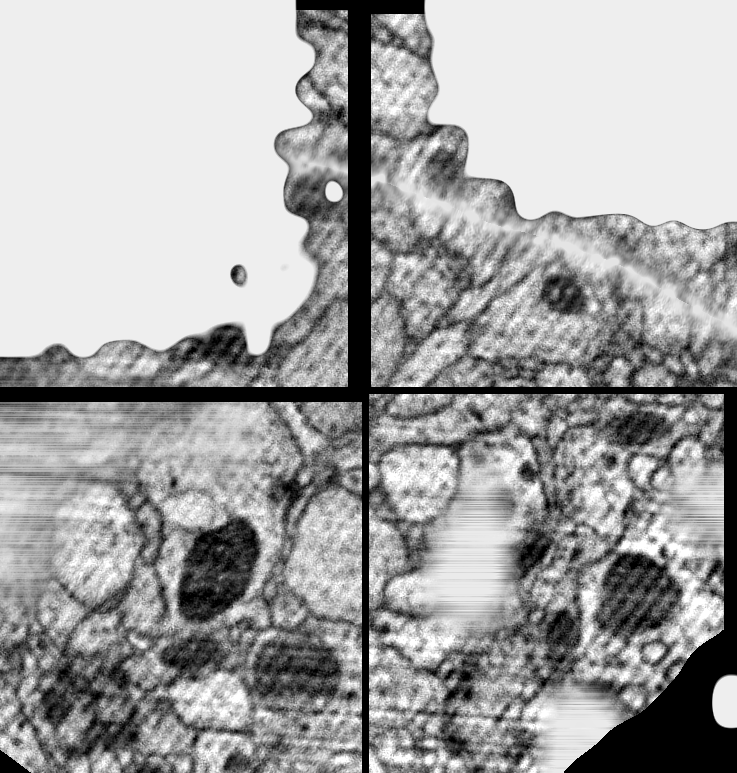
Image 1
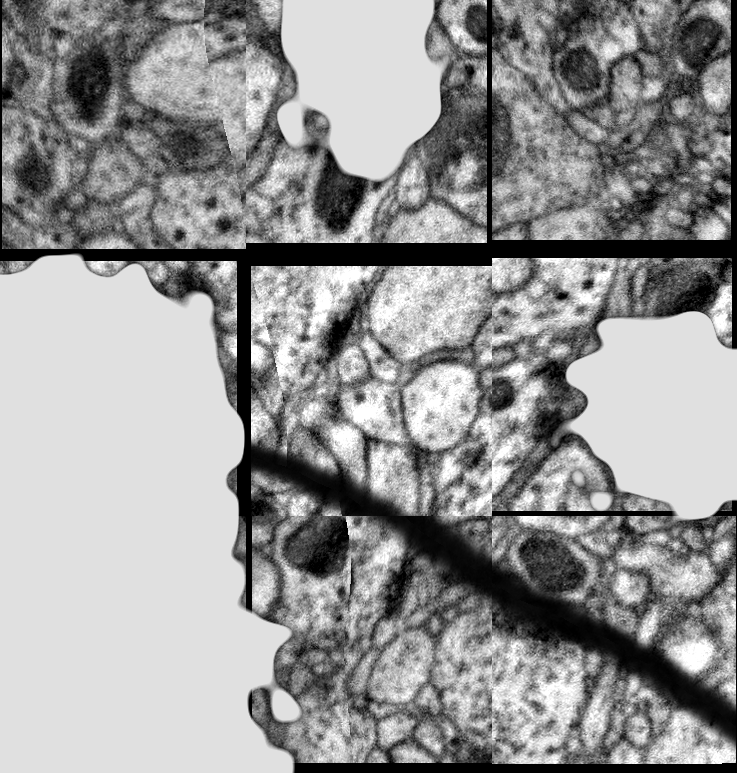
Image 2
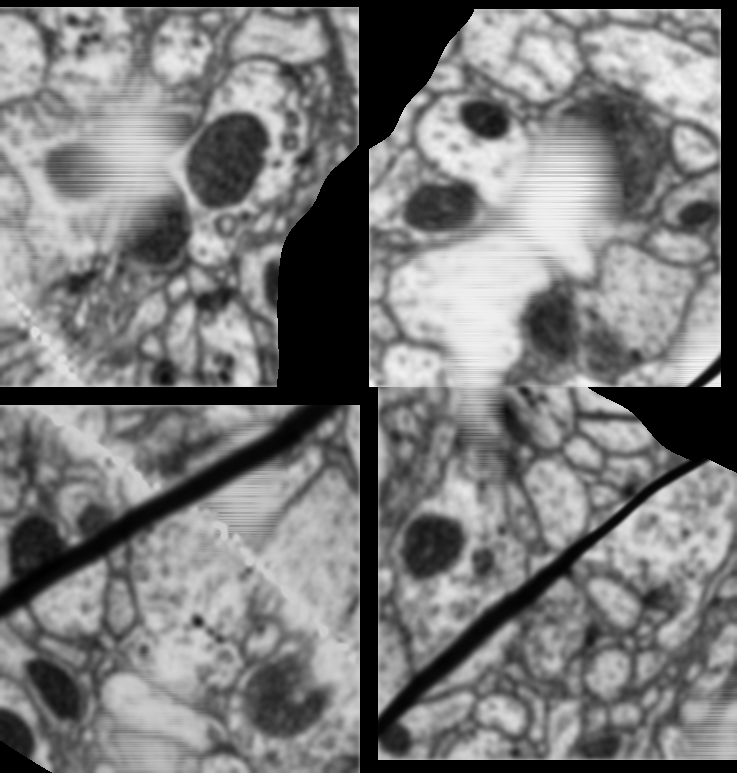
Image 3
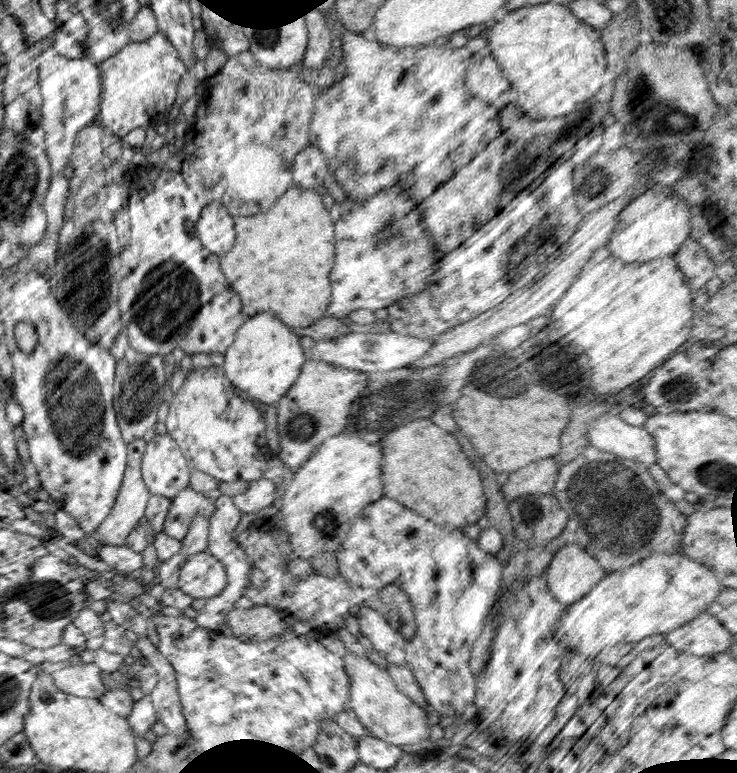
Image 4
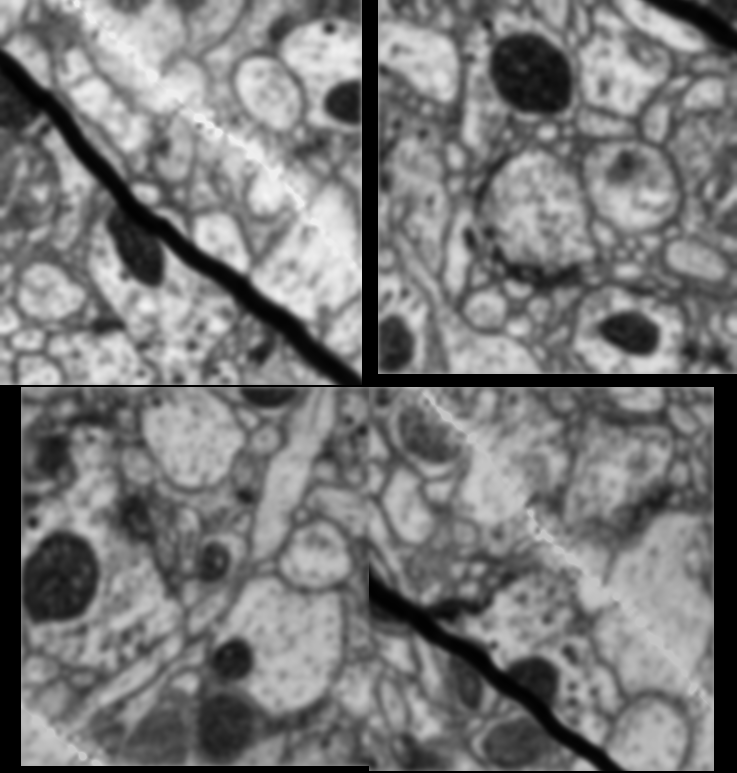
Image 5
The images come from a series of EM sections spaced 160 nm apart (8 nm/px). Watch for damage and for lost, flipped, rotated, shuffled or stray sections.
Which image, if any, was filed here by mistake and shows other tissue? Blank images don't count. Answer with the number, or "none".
none

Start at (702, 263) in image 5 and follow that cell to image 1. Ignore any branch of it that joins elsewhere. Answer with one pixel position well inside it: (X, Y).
(667, 327)

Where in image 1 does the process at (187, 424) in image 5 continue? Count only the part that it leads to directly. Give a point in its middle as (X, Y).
(95, 547)

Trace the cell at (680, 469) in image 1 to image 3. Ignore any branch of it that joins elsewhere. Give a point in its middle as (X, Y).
(676, 746)

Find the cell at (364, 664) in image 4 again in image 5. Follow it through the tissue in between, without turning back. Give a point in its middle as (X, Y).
(45, 292)

